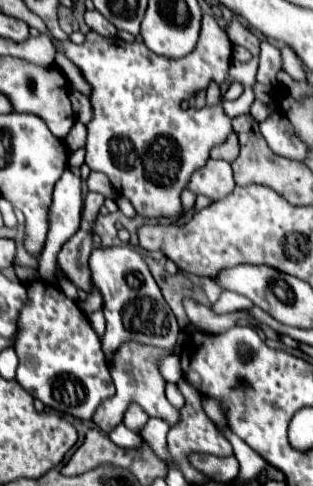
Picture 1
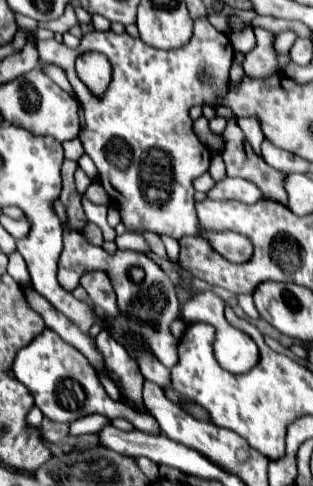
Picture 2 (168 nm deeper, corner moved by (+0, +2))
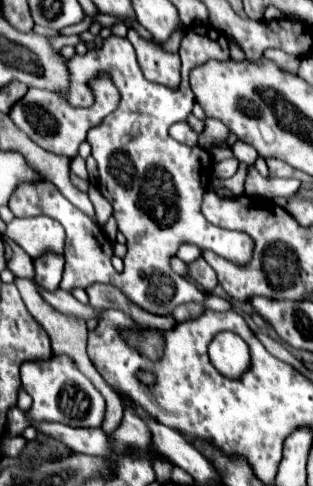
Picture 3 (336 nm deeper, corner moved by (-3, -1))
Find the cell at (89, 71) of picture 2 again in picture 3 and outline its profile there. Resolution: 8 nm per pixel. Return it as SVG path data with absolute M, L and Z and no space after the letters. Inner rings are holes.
M106 74L91 80L90 86L94 100L96 100L94 106L90 106L90 108L74 108L72 104L68 104L68 100L64 100L62 96L58 96L54 92L30 88L28 94L18 104L14 104L10 118L32 142L40 144L44 150L74 158L78 154L78 146L86 140L88 130L94 128L96 124L102 124L102 120L110 112L114 112L118 106L118 90L114 88L114 84L108 80Z

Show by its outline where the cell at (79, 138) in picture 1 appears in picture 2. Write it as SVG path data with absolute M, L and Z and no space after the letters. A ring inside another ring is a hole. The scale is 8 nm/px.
M79 139L65 141L65 143L63 143L63 149L65 149L65 159L73 159L73 161L77 161L77 159L83 155L83 145L81 145Z

